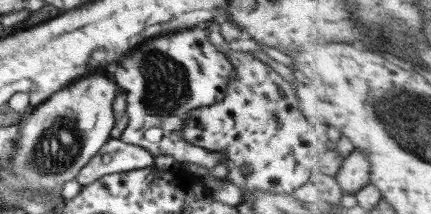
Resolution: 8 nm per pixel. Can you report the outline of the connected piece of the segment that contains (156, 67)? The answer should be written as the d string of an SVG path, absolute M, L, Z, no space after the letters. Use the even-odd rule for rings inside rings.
M194 27L177 32L176 35L162 35L146 45L138 47L128 59L122 59L120 69L112 69L118 93L126 98L126 113L128 113L128 125L120 135L120 141L129 145L136 145L146 149L153 157L169 155L179 163L180 166L198 164L202 167L211 168L216 165L226 164L227 160L221 153L212 153L200 147L188 144L182 137L182 126L186 125L186 118L190 116L189 111L196 107L204 107L222 101L227 91L227 86L232 79L233 67L224 53L218 51L209 41L209 31L205 27ZM148 129L162 129L160 141L149 141L146 139Z

